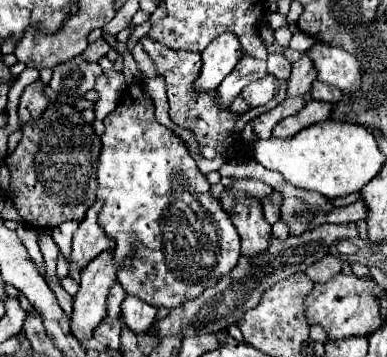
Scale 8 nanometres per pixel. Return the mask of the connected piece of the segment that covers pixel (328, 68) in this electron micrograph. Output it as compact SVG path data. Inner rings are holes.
M313 44L307 54L321 82L349 92L361 84L361 66L353 54L325 44Z

